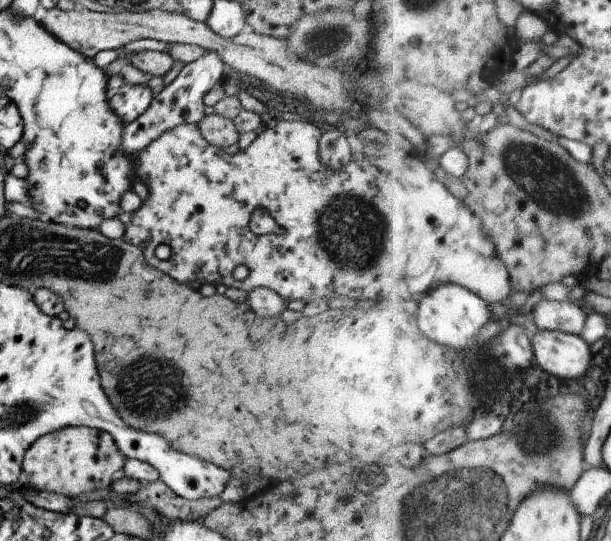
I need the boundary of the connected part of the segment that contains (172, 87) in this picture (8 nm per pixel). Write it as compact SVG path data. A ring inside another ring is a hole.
M208 52L193 62L182 67L163 89L153 96L150 105L134 121L125 125L121 133L119 152L126 152L129 157L144 149L153 139L180 124L198 124L204 117L202 97L212 89L216 81L223 80L226 68L216 52Z

